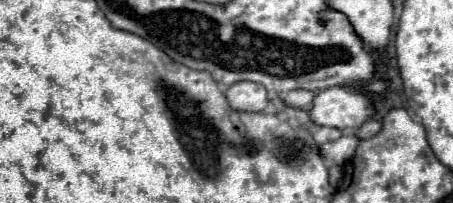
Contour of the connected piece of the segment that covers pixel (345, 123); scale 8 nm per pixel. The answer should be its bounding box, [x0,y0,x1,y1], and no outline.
[310,87,374,131]

